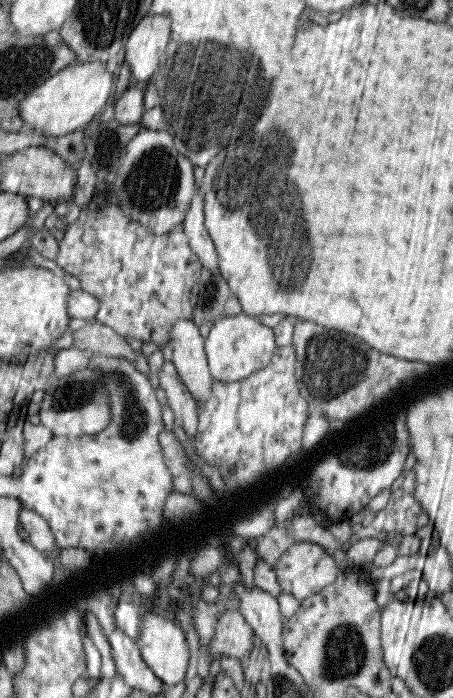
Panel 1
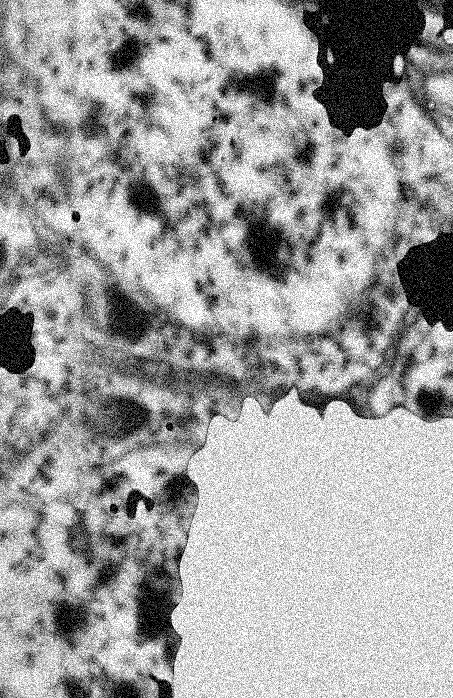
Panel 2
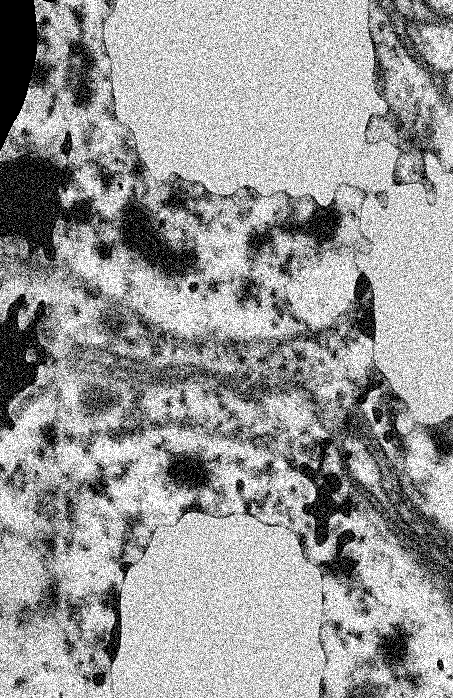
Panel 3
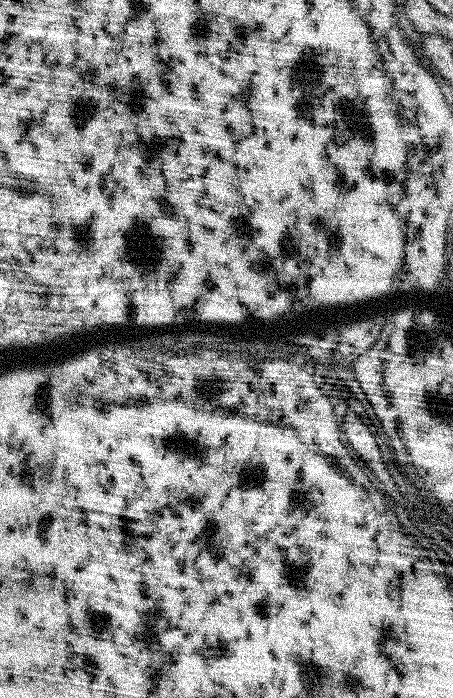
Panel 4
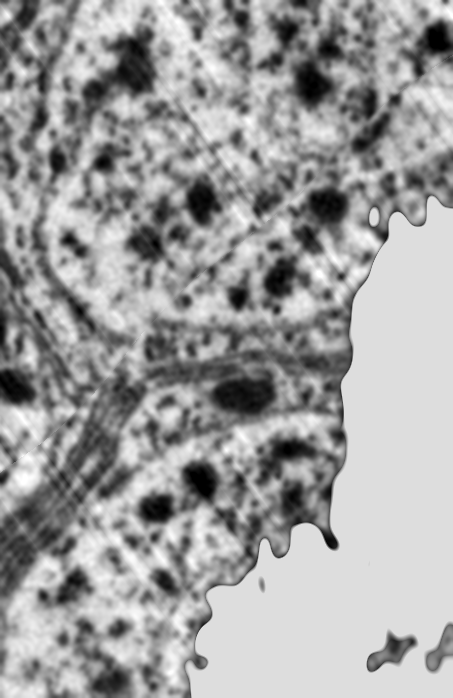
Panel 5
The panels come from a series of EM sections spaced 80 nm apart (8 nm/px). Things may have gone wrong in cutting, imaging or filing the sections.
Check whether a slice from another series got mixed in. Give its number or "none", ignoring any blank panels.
1

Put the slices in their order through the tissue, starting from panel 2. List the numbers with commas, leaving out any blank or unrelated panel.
2, 3, 4, 5

